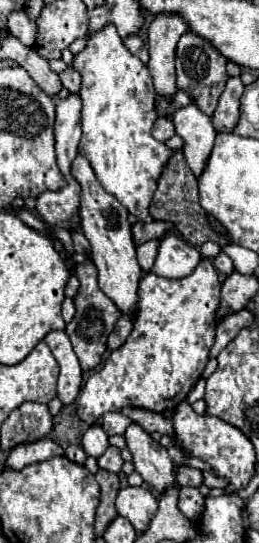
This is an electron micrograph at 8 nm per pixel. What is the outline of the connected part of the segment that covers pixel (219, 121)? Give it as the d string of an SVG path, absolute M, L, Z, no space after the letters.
M229 77L225 91L219 97L217 111L213 115L213 125L217 131L233 131L235 123L239 121L239 99L243 95L243 81L241 77Z

